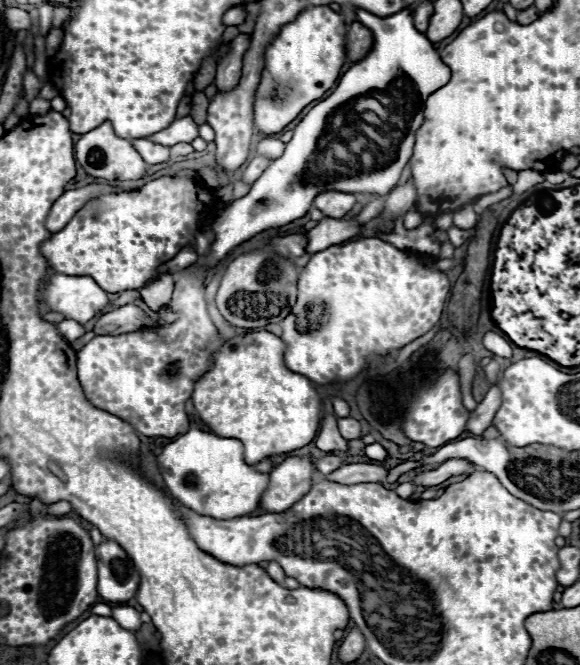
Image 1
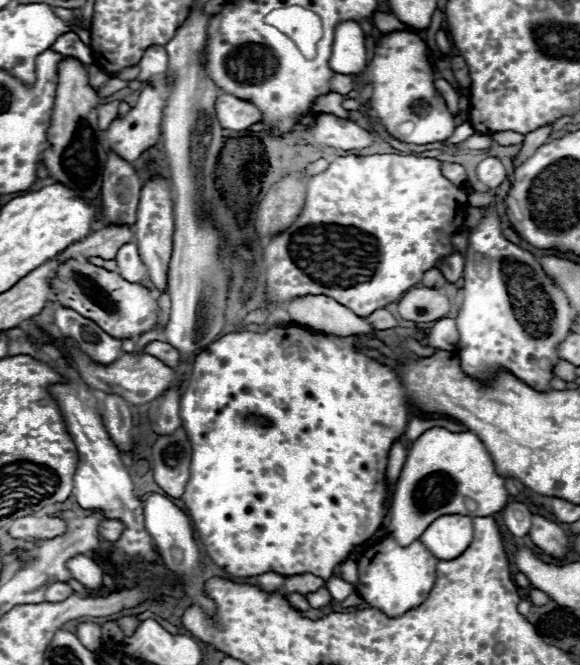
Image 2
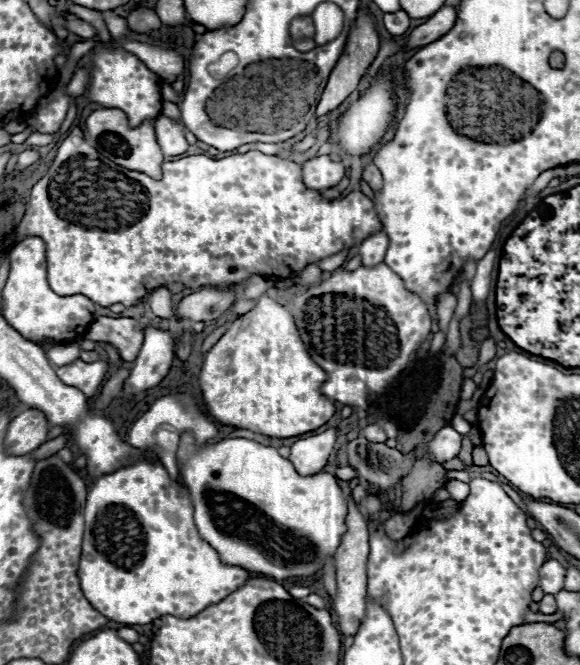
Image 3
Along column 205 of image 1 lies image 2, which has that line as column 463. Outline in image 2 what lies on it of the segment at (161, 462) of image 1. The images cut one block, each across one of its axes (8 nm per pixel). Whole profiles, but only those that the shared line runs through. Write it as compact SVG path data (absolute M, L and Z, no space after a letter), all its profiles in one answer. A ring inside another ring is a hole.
M434 426L426 430L408 450L394 490L392 520L388 532L402 546L408 546L420 538L420 534L438 516L488 516L502 510L506 504L506 478L496 472L494 460L484 448L482 440L474 432L450 432L446 428Z

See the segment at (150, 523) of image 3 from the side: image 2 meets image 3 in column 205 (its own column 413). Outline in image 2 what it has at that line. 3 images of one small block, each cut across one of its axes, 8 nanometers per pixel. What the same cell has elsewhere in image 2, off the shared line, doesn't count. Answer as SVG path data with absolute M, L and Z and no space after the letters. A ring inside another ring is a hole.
M392 536L376 540L370 548L362 552L362 556L356 560L358 564L358 584L356 592L358 596L370 606L380 612L384 612L390 618L402 616L414 606L420 606L436 582L436 564L438 558L432 556L432 552L418 540L410 546L398 546Z

